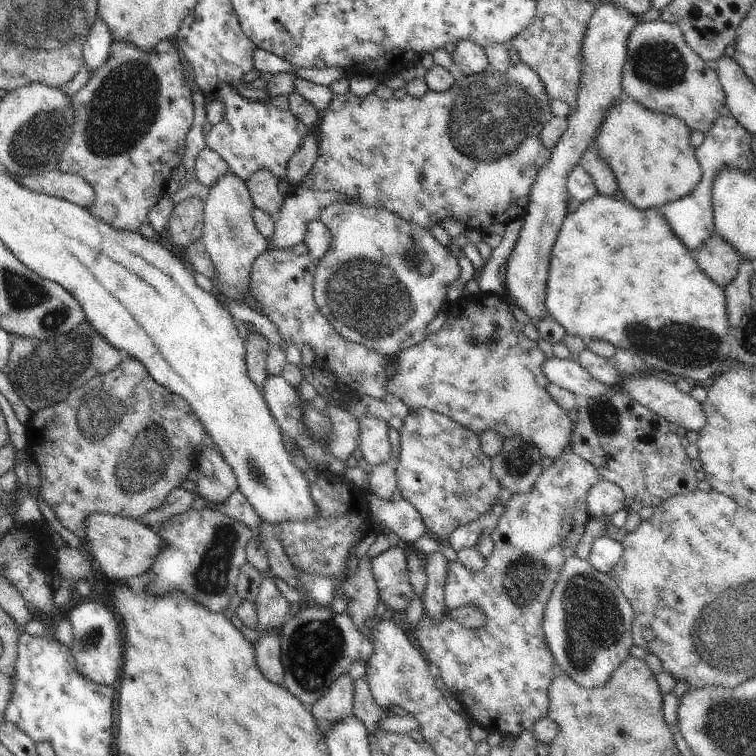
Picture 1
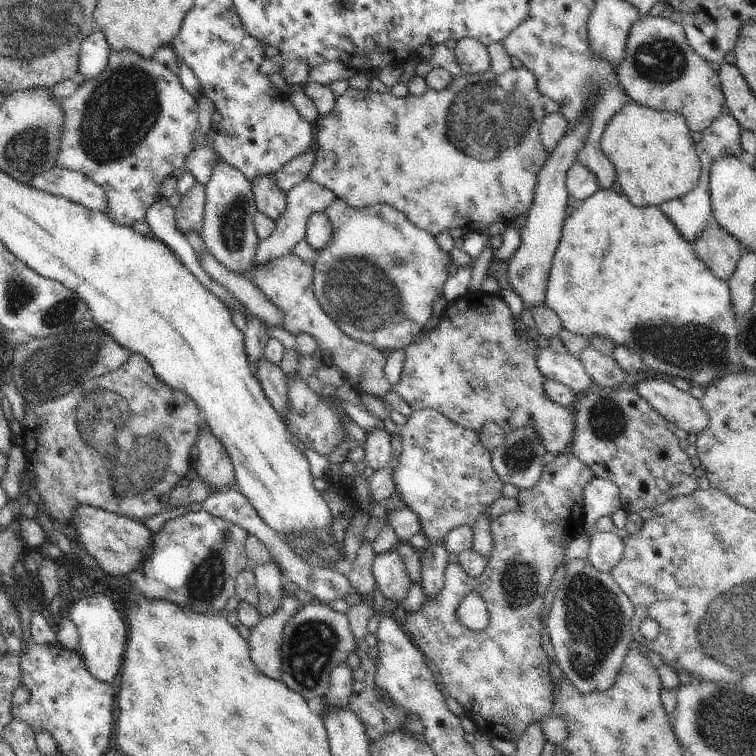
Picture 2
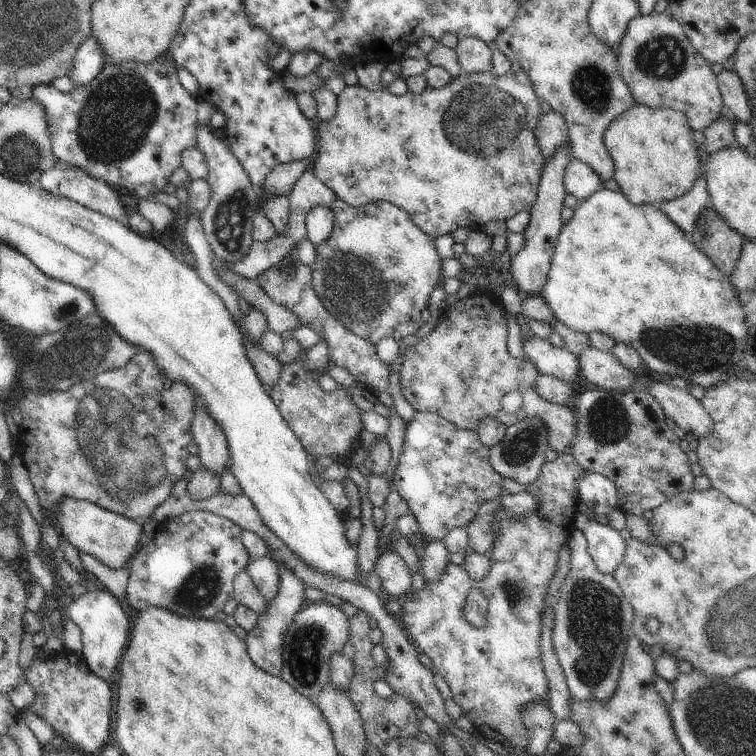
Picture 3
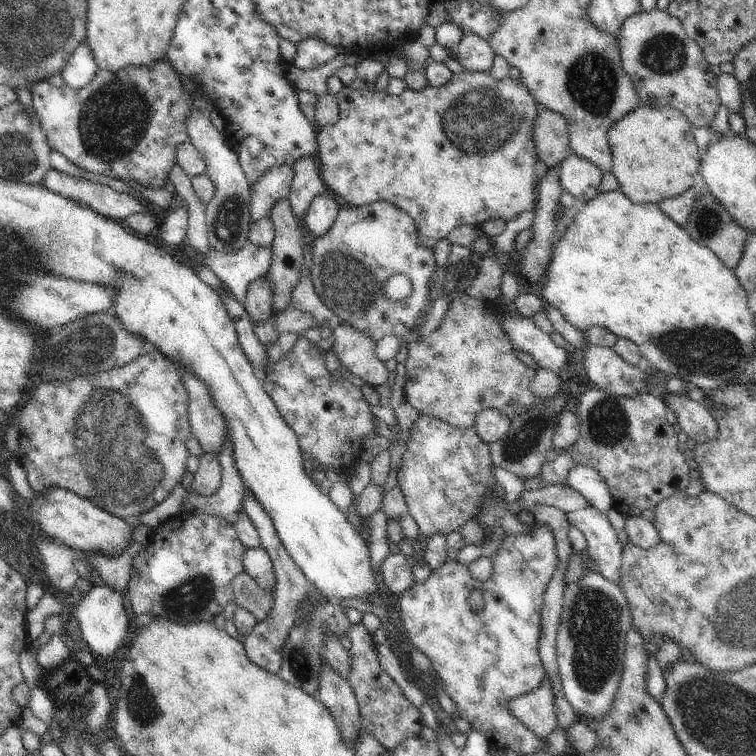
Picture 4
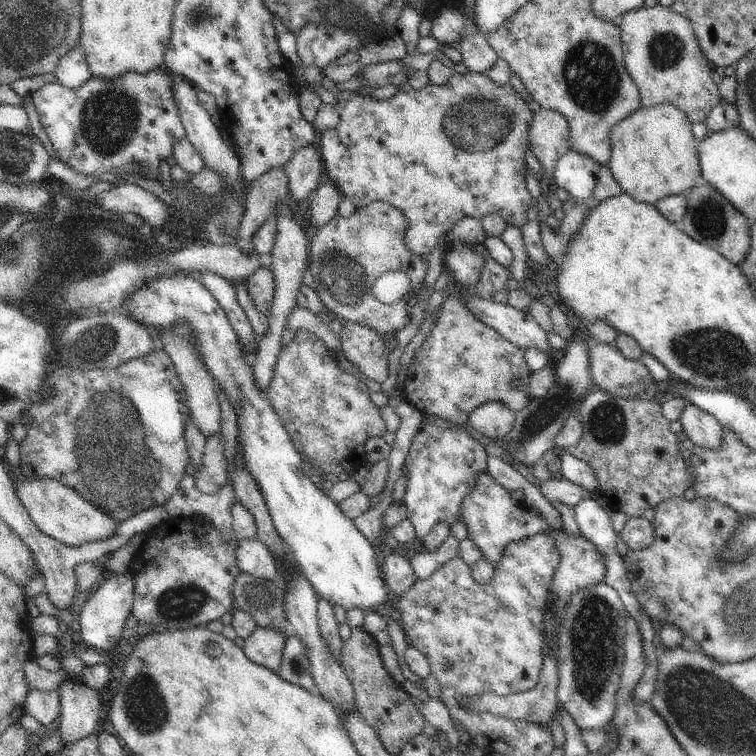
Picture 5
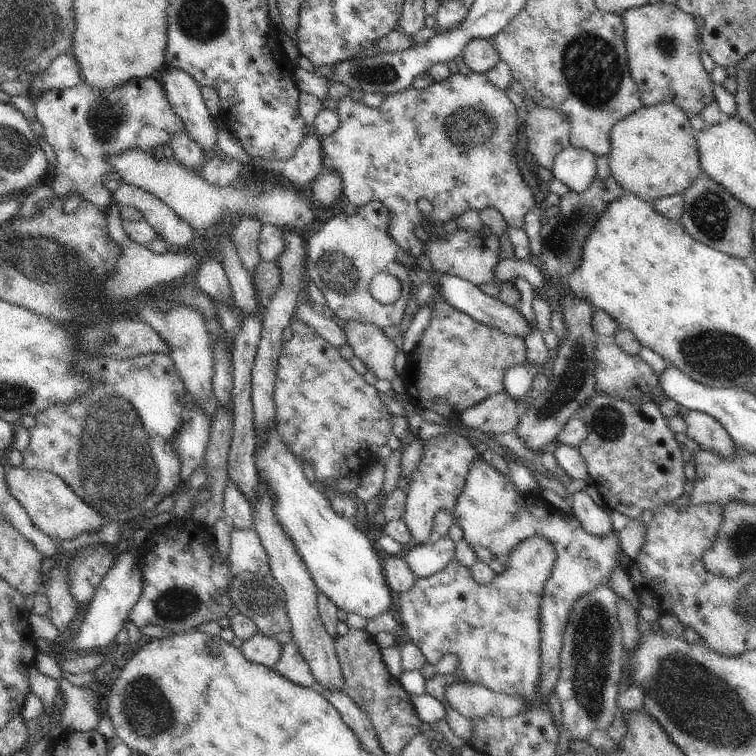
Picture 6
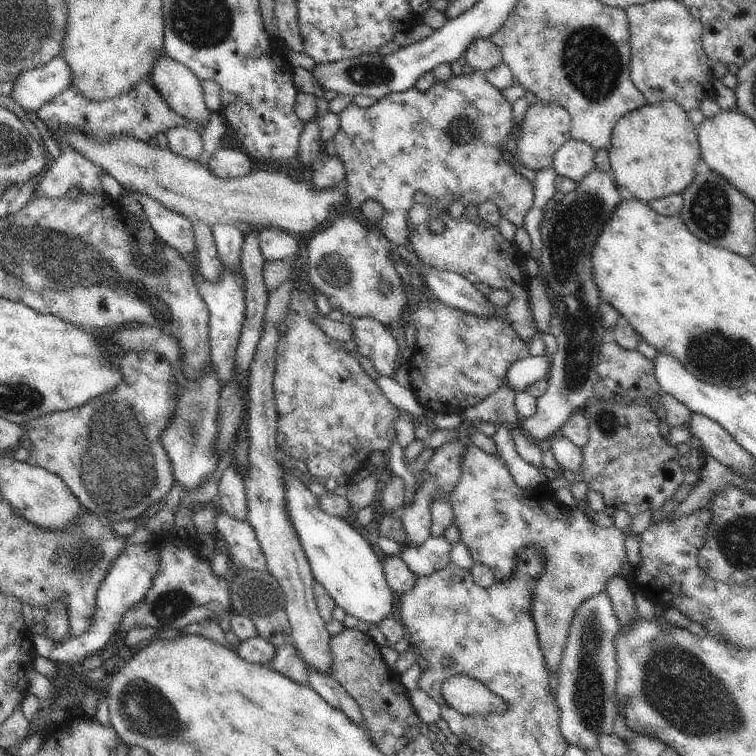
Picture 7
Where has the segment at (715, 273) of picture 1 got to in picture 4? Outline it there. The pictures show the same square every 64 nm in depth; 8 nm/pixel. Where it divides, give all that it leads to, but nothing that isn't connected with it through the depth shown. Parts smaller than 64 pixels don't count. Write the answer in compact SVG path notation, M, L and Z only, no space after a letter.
M708 191L703 192L703 196L694 205L690 220L684 228L692 236L694 242L707 246L730 270L738 266L750 235L745 228L738 226L726 208L718 203Z

